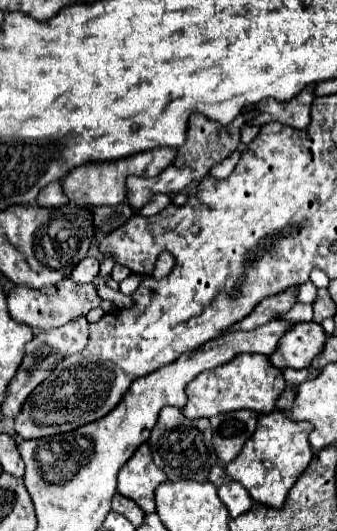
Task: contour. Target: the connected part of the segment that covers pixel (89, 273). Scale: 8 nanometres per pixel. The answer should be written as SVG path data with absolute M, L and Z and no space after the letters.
M85 257L71 273L71 279L77 283L91 283L99 275L101 261L97 257Z

